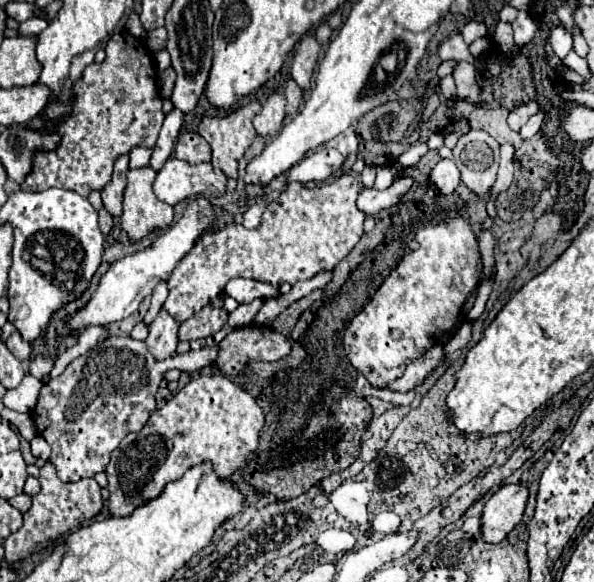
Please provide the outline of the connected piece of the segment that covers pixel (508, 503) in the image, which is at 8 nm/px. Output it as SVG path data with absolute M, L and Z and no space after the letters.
M523 483L503 485L487 503L481 513L483 539L487 543L501 543L513 527L521 521L525 505L529 499L529 489Z

